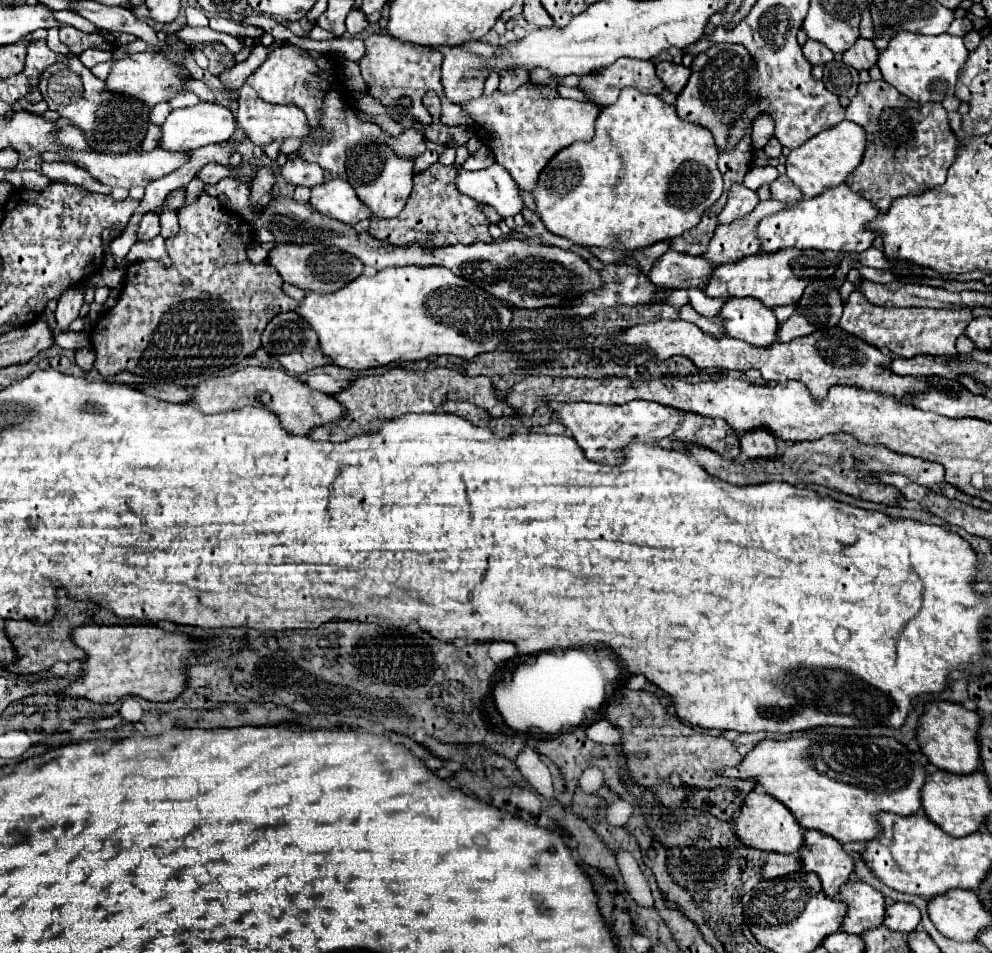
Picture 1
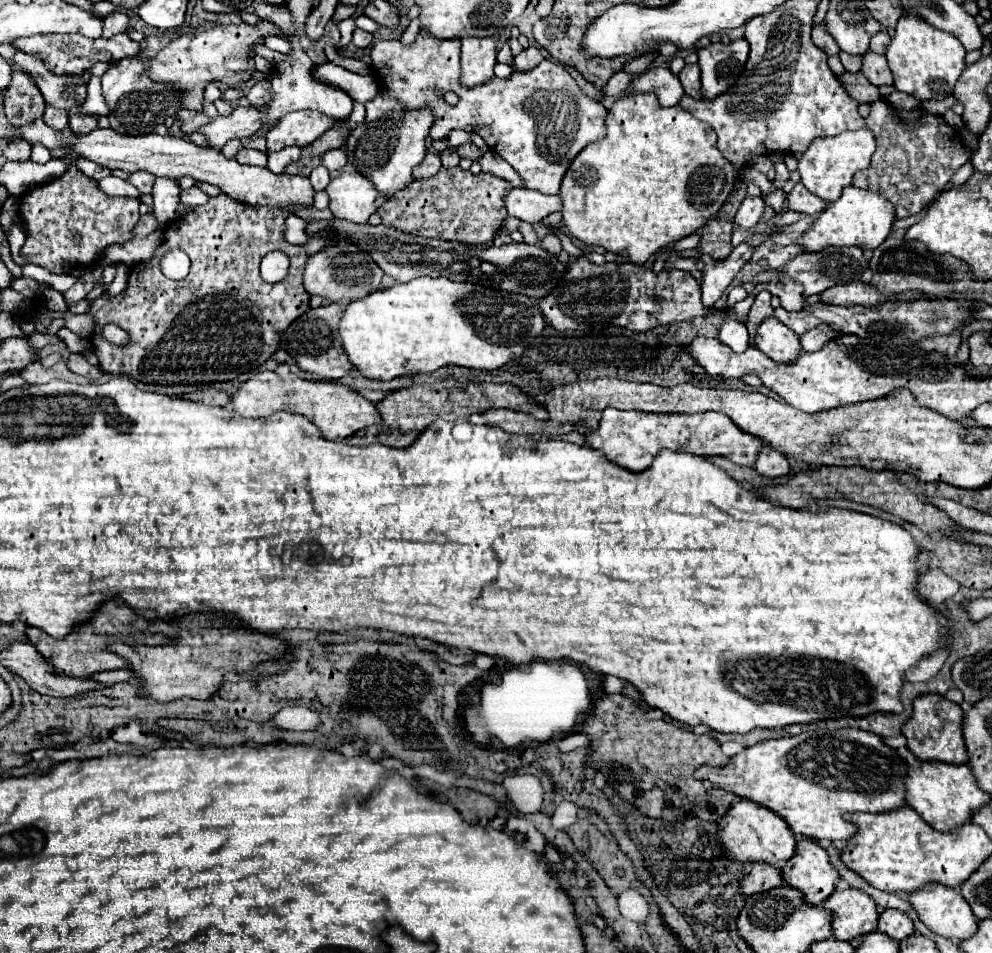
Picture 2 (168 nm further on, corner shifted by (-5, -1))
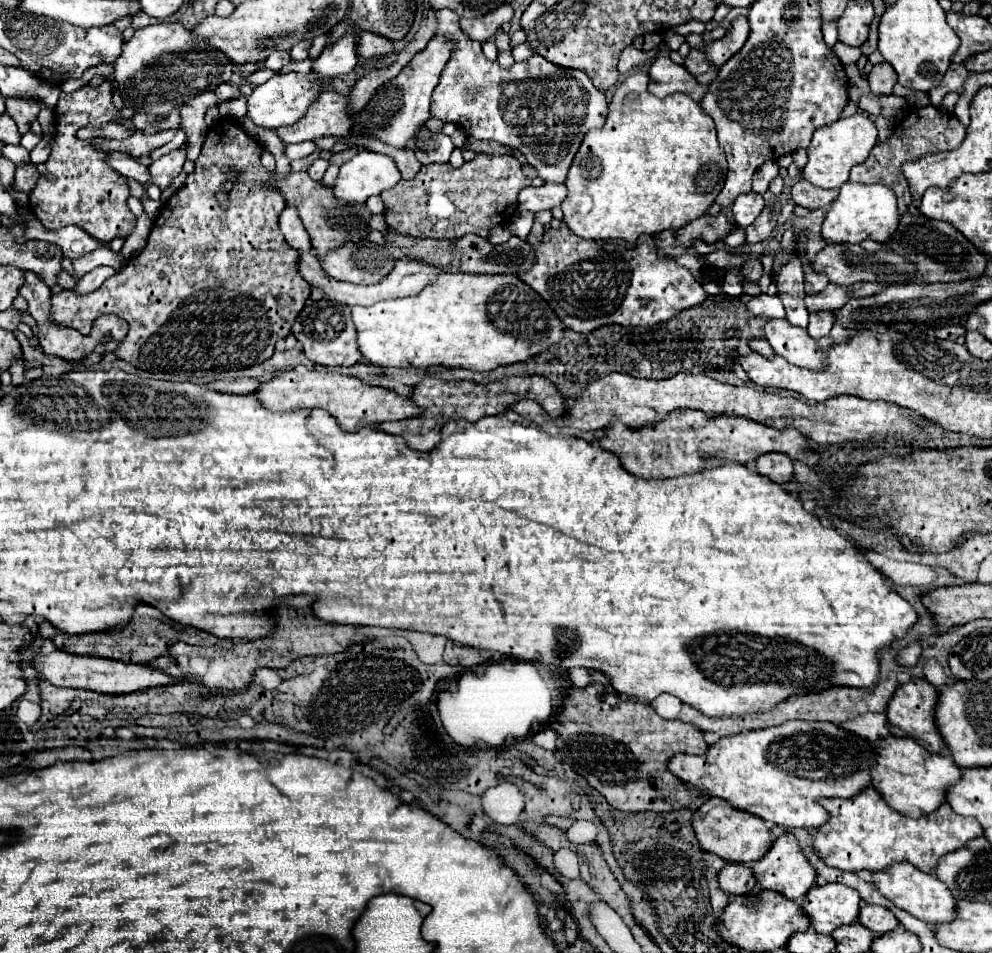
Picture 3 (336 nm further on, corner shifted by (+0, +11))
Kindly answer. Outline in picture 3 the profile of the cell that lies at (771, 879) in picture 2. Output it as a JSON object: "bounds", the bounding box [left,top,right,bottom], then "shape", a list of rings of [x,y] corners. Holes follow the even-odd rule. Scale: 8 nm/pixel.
{"bounds":[718,862,756,894],"shape":[[[728,862],[720,870],[718,880],[720,880],[720,888],[726,894],[748,894],[756,884],[752,868],[742,862]]]}

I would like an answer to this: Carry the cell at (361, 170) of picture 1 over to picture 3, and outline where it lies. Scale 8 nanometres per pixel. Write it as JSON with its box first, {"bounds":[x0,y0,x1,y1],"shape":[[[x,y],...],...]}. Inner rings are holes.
{"bounds":[315,36,450,150],"shape":[[[434,36],[428,46],[418,52],[404,68],[402,72],[382,84],[376,94],[370,98],[370,102],[352,116],[354,124],[348,136],[341,137],[322,137],[315,140],[317,148],[320,150],[331,150],[336,142],[342,144],[350,144],[360,136],[374,136],[376,140],[394,146],[394,148],[406,148],[408,142],[418,134],[418,130],[424,126],[424,122],[432,116],[430,114],[430,102],[432,102],[432,92],[438,84],[440,72],[444,68],[444,64],[448,62],[448,52],[450,52],[450,44],[448,40],[440,40],[440,36]]]}

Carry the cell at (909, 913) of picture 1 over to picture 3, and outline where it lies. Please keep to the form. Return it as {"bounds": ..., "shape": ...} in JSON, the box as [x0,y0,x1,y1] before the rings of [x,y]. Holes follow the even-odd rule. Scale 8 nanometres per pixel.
{"bounds":[860,906,898,934],"shape":[[[864,906],[860,910],[860,924],[864,924],[866,928],[872,928],[872,932],[878,932],[878,934],[884,934],[884,932],[892,932],[898,928],[898,920],[896,916],[884,908],[884,906]]]}

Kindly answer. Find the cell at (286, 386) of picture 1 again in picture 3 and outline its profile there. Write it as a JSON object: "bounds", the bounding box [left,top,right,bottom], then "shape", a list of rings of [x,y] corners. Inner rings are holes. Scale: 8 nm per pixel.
{"bounds":[254,370,420,432],"shape":[[[278,370],[272,380],[262,380],[260,388],[254,392],[256,400],[268,410],[296,410],[296,408],[324,408],[330,412],[338,426],[348,432],[356,432],[364,426],[402,420],[420,414],[420,408],[404,396],[394,394],[392,390],[364,384],[354,376],[344,376],[338,372],[322,372],[322,370]]]}

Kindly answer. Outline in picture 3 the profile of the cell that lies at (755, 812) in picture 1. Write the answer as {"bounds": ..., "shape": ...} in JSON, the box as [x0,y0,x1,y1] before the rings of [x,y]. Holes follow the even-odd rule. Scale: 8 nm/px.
{"bounds":[694,798,774,862],"shape":[[[708,798],[696,812],[694,812],[694,832],[696,838],[700,842],[700,846],[706,852],[712,852],[728,862],[756,862],[760,860],[772,846],[774,838],[770,834],[770,828],[766,826],[764,820],[760,820],[758,816],[738,810],[734,806],[730,806],[726,800],[722,798]]]}

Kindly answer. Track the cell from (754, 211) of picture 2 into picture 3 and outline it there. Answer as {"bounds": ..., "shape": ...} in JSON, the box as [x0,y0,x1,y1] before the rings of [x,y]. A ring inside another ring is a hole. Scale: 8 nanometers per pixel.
{"bounds":[732,192,764,228],"shape":[[[748,192],[748,194],[738,196],[732,206],[734,220],[742,228],[752,224],[762,210],[764,210],[764,198],[762,198],[762,194],[756,194],[756,192]]]}

